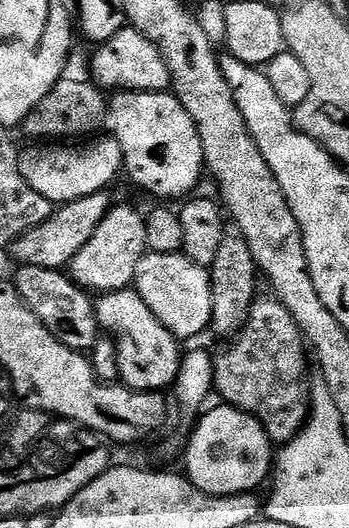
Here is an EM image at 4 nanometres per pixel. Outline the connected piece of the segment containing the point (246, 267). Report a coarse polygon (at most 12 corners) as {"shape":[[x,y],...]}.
{"shape":[[224,226],[210,330],[234,336],[261,283],[249,241]]}

